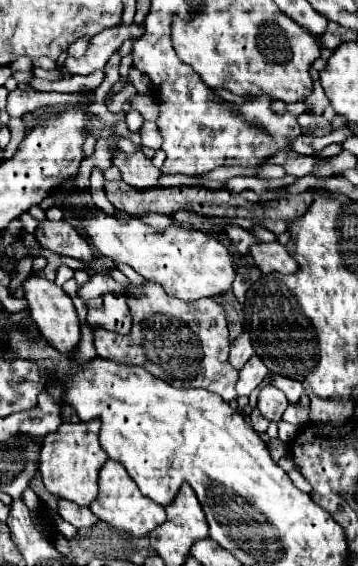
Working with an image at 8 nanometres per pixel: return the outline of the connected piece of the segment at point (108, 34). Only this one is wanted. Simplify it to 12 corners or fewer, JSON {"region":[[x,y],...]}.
{"region":[[117,25],[93,37],[85,57],[65,61],[59,71],[91,73],[127,37],[139,37],[137,25]]}

